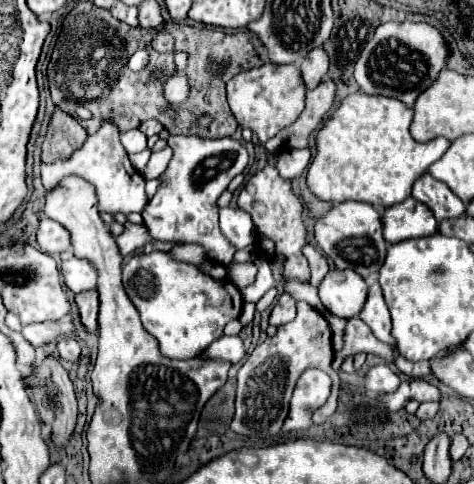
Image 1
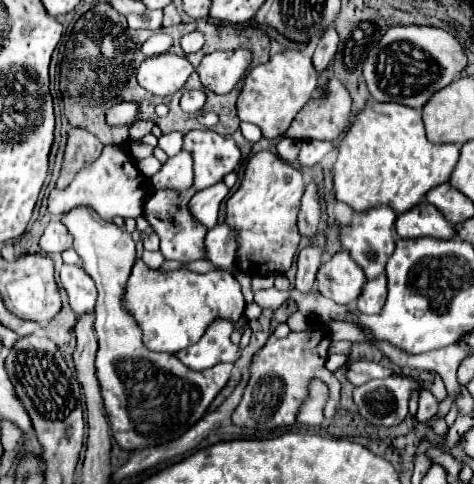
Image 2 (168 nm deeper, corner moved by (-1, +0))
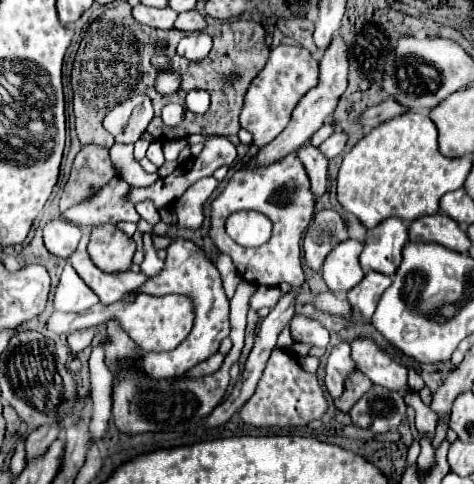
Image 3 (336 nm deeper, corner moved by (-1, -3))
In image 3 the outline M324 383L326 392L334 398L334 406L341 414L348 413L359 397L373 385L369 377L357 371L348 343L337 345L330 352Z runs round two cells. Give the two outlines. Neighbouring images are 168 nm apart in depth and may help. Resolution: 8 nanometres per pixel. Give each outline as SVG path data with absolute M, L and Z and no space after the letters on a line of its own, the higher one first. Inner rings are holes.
M342 343L332 349L326 364L326 375L324 379L325 389L332 398L342 396L345 382L351 374L357 371L355 361L351 353L351 345Z
M355 371L354 374L351 374L349 379L346 380L342 396L334 399L334 406L336 406L341 414L348 413L355 402L359 400L359 397L371 389L371 385L373 385L373 381L370 380L369 377L362 372Z

